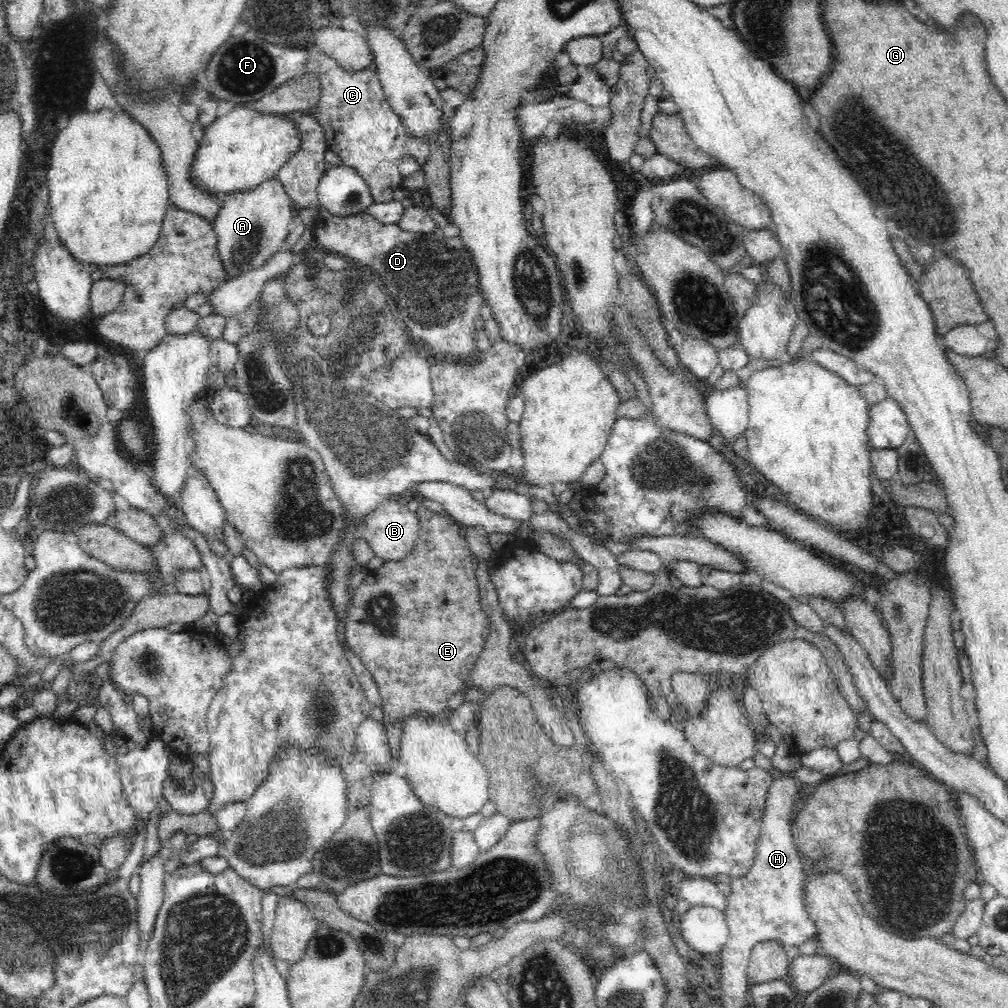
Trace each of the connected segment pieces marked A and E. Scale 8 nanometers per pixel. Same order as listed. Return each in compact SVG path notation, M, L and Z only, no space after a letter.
M276 177L258 184L252 190L233 191L222 198L222 208L216 215L213 227L219 257L227 269L226 281L264 266L282 249L282 242L289 234L288 224L296 214L288 200L289 194Z
M422 504L416 514L420 520L420 534L414 550L400 561L385 561L374 574L364 578L353 590L346 620L345 642L378 685L384 724L402 721L418 710L447 715L448 699L467 686L468 675L490 631L490 620L480 604L475 565L465 536L467 528Z

